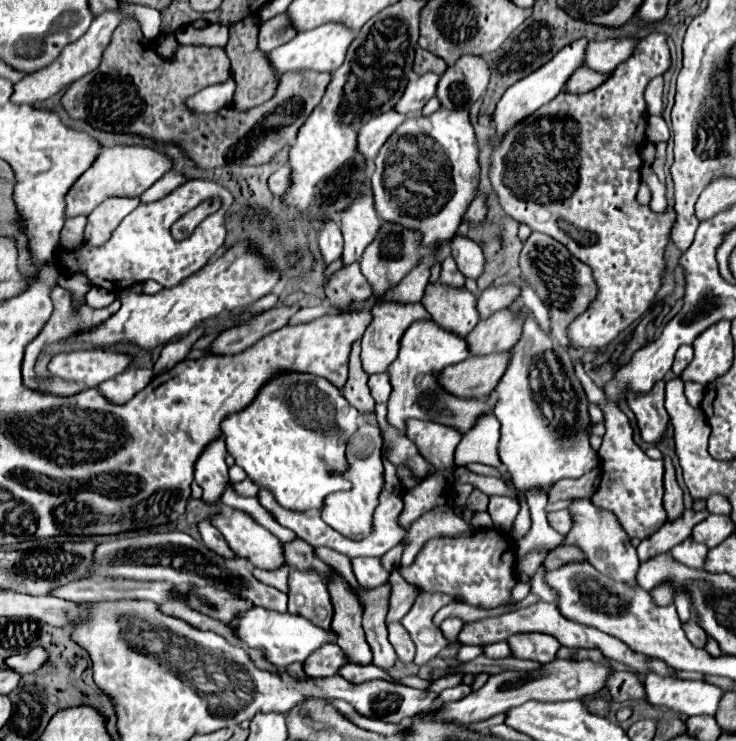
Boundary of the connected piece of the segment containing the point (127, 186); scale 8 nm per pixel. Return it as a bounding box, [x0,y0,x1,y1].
[66,146,172,216]

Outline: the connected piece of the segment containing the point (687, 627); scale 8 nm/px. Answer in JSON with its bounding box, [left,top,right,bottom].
[684,620,708,648]

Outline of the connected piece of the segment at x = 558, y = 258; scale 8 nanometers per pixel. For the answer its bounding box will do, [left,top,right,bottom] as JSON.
[520,232,598,348]

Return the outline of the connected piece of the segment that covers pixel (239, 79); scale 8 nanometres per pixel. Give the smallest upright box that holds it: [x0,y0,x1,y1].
[226,16,278,110]

